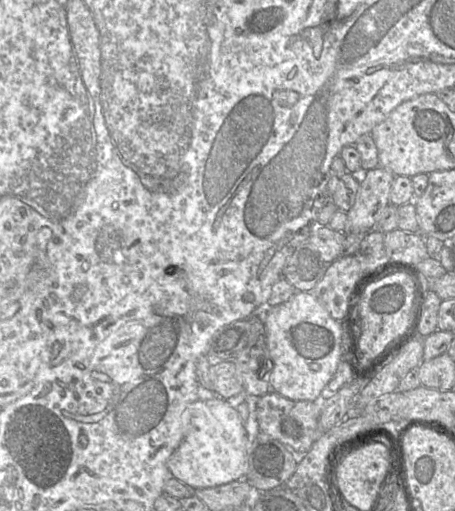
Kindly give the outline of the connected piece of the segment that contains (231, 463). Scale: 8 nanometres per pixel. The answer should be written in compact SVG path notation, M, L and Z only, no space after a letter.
M214 395L198 399L189 407L186 434L167 461L171 475L191 488L216 487L245 479L248 471L249 440L237 409Z

